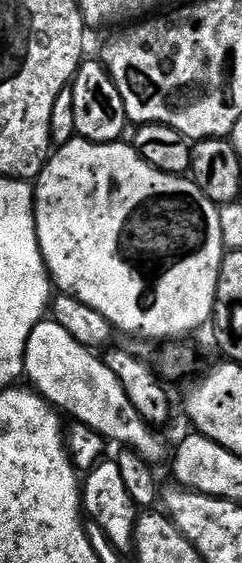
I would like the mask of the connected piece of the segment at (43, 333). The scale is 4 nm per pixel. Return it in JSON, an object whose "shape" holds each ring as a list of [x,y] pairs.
{"shape":[[[46,317],[27,337],[25,350],[25,375],[30,379],[32,390],[52,403],[58,412],[74,415],[76,422],[95,429],[110,444],[121,443],[122,448],[139,453],[151,465],[166,462],[165,443],[158,432],[139,417],[139,409],[131,405],[131,397],[123,393],[119,377],[107,369],[104,358],[85,347],[63,325]]]}

